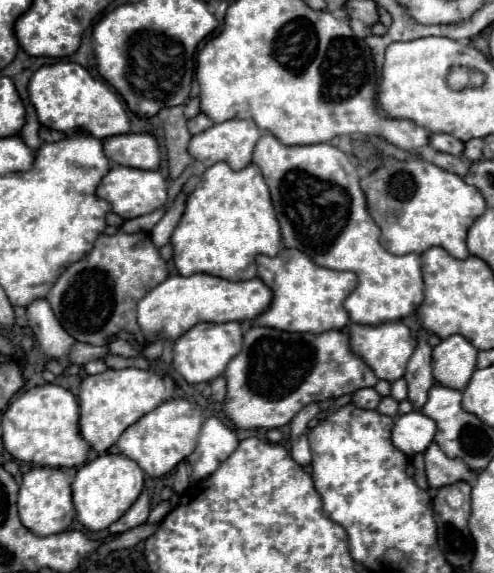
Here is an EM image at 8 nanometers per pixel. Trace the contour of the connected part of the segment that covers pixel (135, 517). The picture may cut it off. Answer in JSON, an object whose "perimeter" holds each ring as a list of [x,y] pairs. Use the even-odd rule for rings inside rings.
{"perimeter":[[[142,492],[140,498],[130,506],[130,510],[118,522],[114,522],[108,530],[112,534],[122,534],[130,528],[136,528],[136,526],[144,524],[148,520],[148,514],[150,514],[150,500],[148,500],[148,494]]]}

